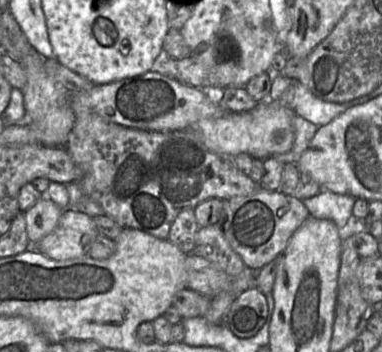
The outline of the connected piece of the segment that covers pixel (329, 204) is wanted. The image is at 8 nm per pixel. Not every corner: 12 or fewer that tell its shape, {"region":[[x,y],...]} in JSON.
{"region":[[321,190],[302,200],[309,216],[352,227],[356,198]]}

